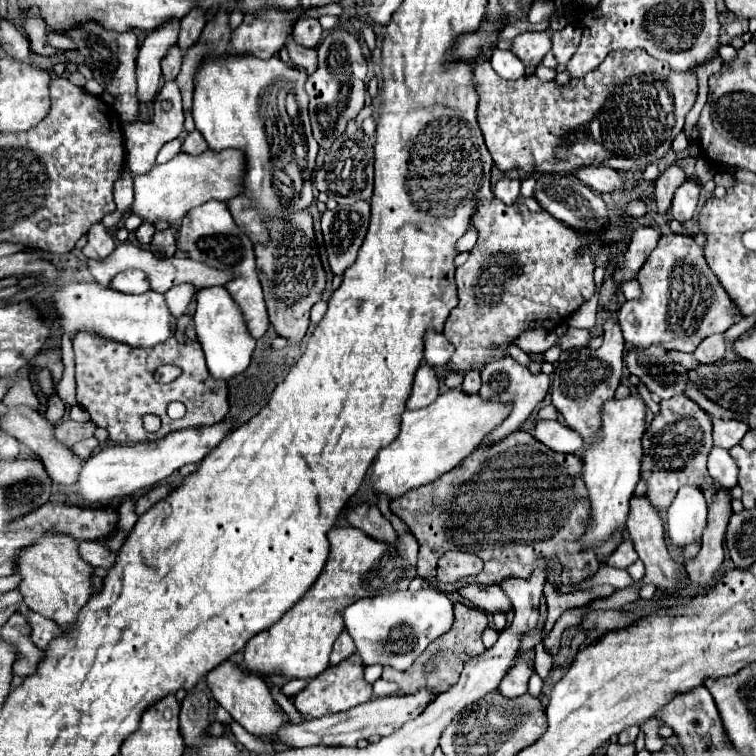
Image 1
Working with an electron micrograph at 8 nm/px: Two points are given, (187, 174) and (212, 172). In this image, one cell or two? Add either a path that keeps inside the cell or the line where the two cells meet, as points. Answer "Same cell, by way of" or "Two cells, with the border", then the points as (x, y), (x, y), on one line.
Same cell, by way of (200, 171)

